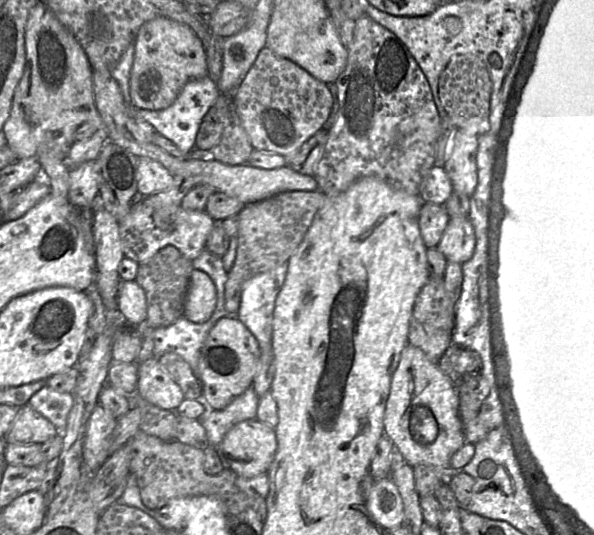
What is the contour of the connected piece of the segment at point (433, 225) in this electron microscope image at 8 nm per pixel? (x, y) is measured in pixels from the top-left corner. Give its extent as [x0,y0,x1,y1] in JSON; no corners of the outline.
[419,202,449,248]

